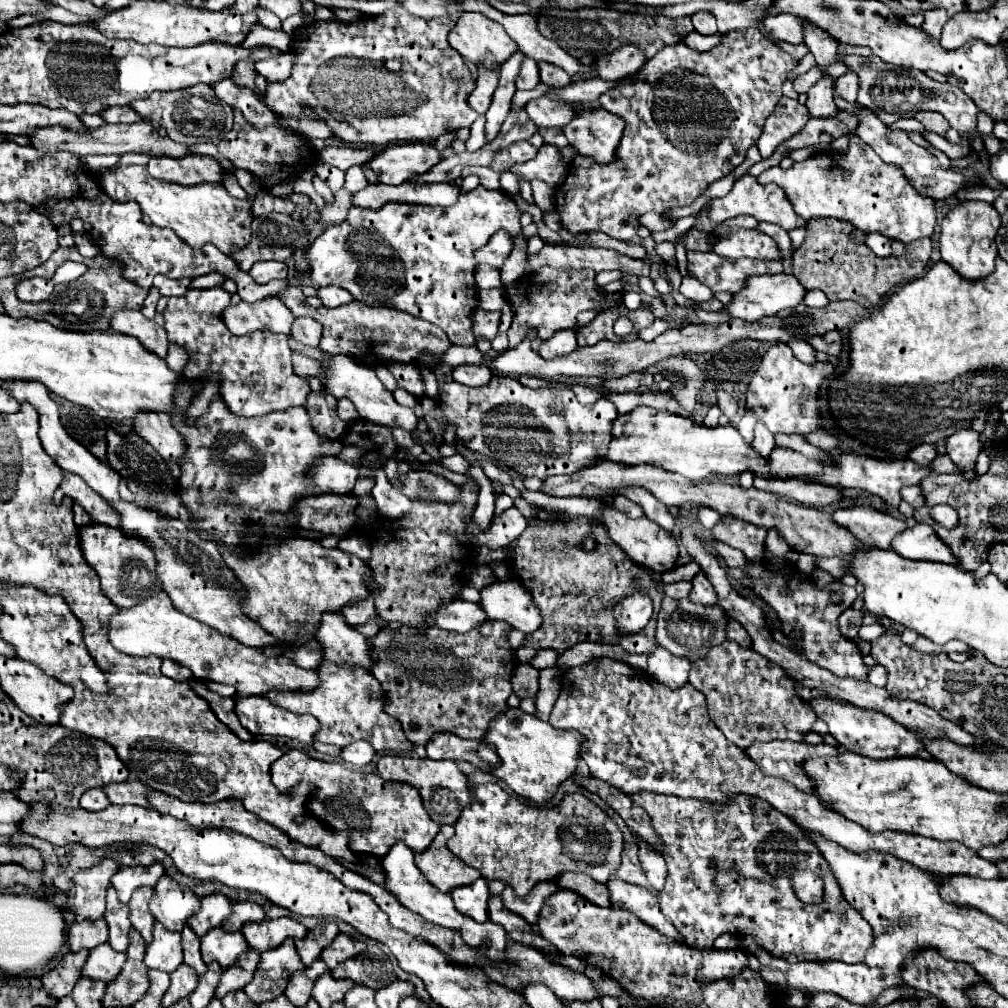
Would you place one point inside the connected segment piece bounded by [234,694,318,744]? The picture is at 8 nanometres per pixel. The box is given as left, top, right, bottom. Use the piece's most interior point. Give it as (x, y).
(258, 716)

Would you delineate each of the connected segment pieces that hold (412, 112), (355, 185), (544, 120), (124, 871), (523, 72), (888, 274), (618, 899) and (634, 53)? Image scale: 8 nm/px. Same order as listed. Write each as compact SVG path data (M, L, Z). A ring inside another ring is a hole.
M390 8L380 16L366 16L354 24L338 20L312 22L310 30L318 30L318 34L310 34L310 40L302 42L304 50L294 48L294 68L290 78L284 82L268 82L266 90L260 92L256 88L258 72L254 60L240 60L230 78L238 88L254 90L260 102L280 118L298 120L302 108L312 110L318 120L326 122L332 130L332 138L346 146L382 148L394 142L430 142L450 128L458 130L472 126L478 118L478 112L468 106L468 96L476 86L474 78L462 56L458 56L446 40L452 28L454 22L448 16L424 20L402 8Z
M352 166L346 170L346 184L344 188L350 190L350 192L358 192L362 188L368 186L368 180L366 180L366 174L362 170L362 166Z
M546 96L530 100L524 106L524 112L528 114L528 118L538 128L546 128L546 126L558 126L558 128L562 128L574 116L570 104L560 104L558 100L552 100L552 98L546 98Z
M160 862L152 866L124 866L118 870L118 874L114 874L112 886L118 892L118 898L124 904L128 904L134 890L142 886L154 886L162 874L164 874L164 866Z
M530 60L530 64L524 62L520 68L520 74L516 78L516 88L518 90L532 90L532 88L536 88L538 82L540 82L540 76L538 76L536 62L534 60Z
M810 220L806 224L808 234L804 244L794 252L794 276L808 290L822 290L828 300L856 300L862 306L878 308L884 302L884 296L898 284L912 282L914 278L924 274L924 268L930 260L932 242L930 238L922 238L908 244L908 252L900 258L888 256L878 258L864 242L852 242L848 234L854 230L848 222L842 220Z
M620 878L608 880L606 886L608 886L608 892L610 892L610 904L614 908L630 910L642 922L650 924L652 928L656 928L664 936L680 940L680 934L676 932L672 922L660 912L658 898L650 890L646 890L642 886L636 886L636 884L628 884L628 882L620 880Z
M628 44L614 50L612 54L598 58L598 76L602 80L616 82L630 74L636 74L644 64L646 64L646 54L640 48L634 48L634 44L632 46Z

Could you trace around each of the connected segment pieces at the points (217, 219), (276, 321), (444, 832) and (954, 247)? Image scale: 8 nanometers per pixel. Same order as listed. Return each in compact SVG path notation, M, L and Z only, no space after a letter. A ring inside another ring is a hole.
M122 166L116 170L100 170L100 184L104 192L114 202L136 200L144 214L150 216L152 224L166 226L174 230L192 248L202 248L202 244L216 244L222 252L232 254L238 248L246 248L252 236L252 212L248 200L238 200L228 194L222 184L194 184L182 186L164 180L150 178L144 166Z
M266 296L266 300L258 300L254 304L240 302L238 306L228 306L222 312L222 318L228 330L236 336L252 334L256 330L290 334L290 326L294 322L294 314L278 296Z
M448 824L440 826L440 832L432 840L432 844L416 854L416 866L428 878L432 886L440 892L450 892L456 886L472 884L478 878L478 872L468 864L462 864L448 848L446 842L454 836L454 828Z
M968 200L968 202L956 204L942 220L942 234L940 234L942 260L968 280L978 280L988 276L994 270L994 260L998 256L994 238L1000 224L1002 222L1000 222L998 210L988 202Z

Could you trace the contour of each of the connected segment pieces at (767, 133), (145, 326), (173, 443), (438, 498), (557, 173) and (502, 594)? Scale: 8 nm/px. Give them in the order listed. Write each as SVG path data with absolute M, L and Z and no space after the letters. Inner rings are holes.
M782 96L782 100L776 104L776 110L768 116L762 136L758 138L758 144L756 144L762 160L770 158L780 142L798 134L804 128L808 118L810 116L806 106L802 106L798 100Z
M116 312L114 318L110 320L110 328L120 334L136 336L150 352L158 354L160 358L166 358L168 352L166 330L158 326L154 320L142 316L142 312Z
M138 414L134 418L134 430L152 444L164 460L178 462L186 454L184 438L174 432L170 416L166 414Z
M414 470L402 476L404 494L410 500L420 502L434 502L434 504L456 504L462 496L462 486L452 484L440 474L430 470Z
M544 144L538 150L536 158L532 158L524 164L514 164L508 170L514 172L516 176L526 178L526 180L540 178L550 186L560 186L562 180L566 178L566 168L560 160L560 152L558 152L558 148L554 148L550 144Z
M514 578L492 582L480 590L478 606L490 616L490 620L504 620L524 634L534 632L542 624L542 616L530 594Z

